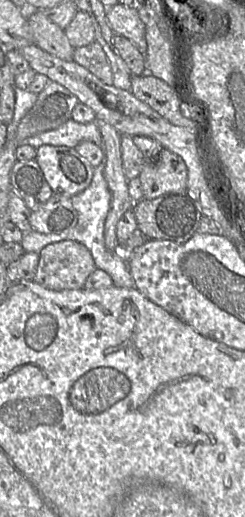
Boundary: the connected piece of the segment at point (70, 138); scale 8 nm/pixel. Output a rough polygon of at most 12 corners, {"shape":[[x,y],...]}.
{"shape":[[70,118],[57,129],[28,137],[18,146],[75,148],[91,141],[102,148],[95,122]]}

